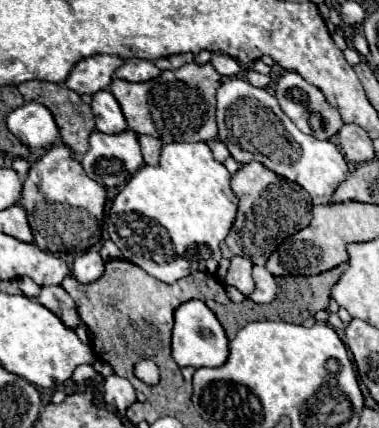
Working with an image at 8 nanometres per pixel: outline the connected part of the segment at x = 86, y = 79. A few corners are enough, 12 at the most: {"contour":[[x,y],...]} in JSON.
{"contour":[[97,54],[75,64],[65,84],[79,94],[109,88],[123,58]]}

